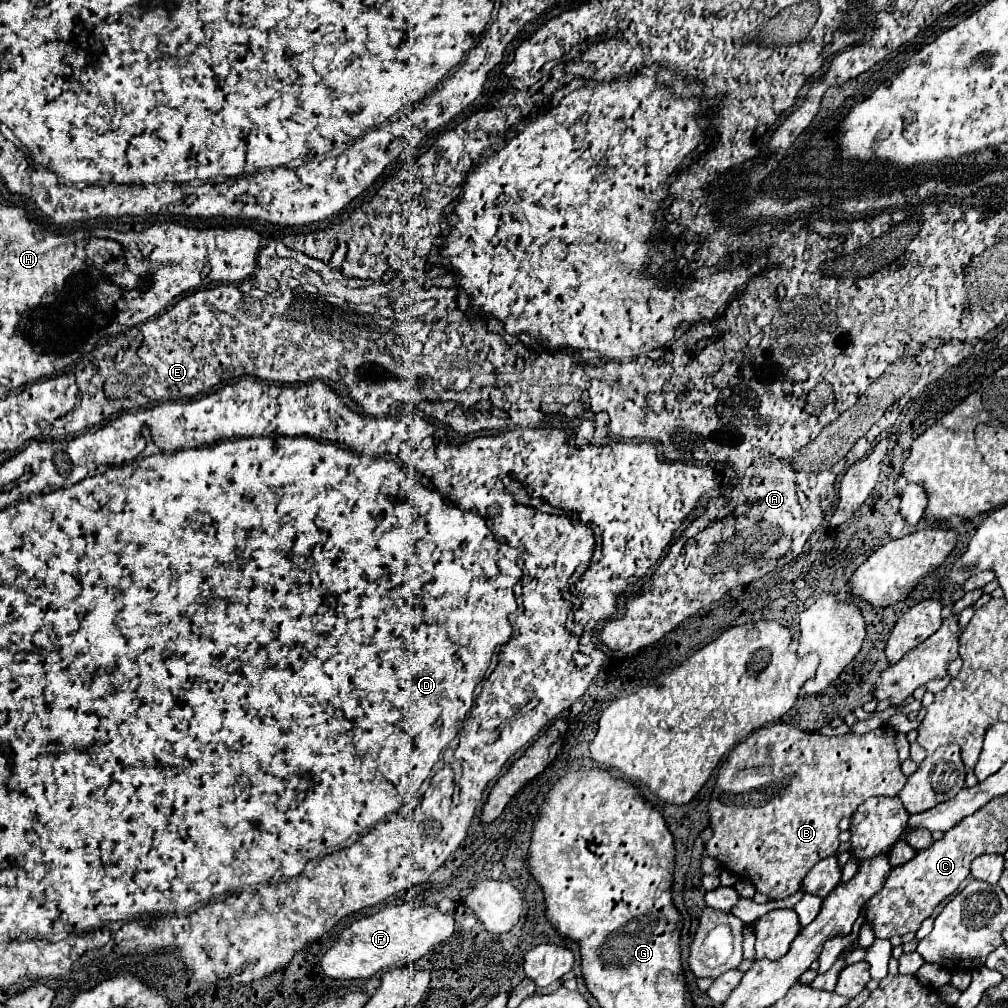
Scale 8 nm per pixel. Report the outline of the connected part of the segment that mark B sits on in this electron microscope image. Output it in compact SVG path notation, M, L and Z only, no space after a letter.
M790 724L756 730L728 754L718 770L708 804L708 828L712 830L712 838L706 842L708 856L732 874L750 878L754 888L772 900L798 892L810 868L838 852L838 822L842 818L850 818L870 796L896 796L904 788L908 778L900 770L894 736L896 730L890 726L880 726L862 736L826 736Z

